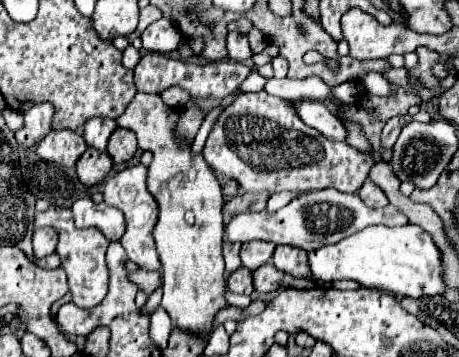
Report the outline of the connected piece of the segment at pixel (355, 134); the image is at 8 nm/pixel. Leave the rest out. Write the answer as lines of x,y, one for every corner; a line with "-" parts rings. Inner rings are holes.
344,119
344,123
346,123
346,127
348,127
348,139
346,139
346,143
352,145
352,147
356,147
356,149
360,149
360,151
370,151
372,147
370,147
370,143
366,141
362,129
360,129
356,123
350,123
350,121
346,121
346,119

